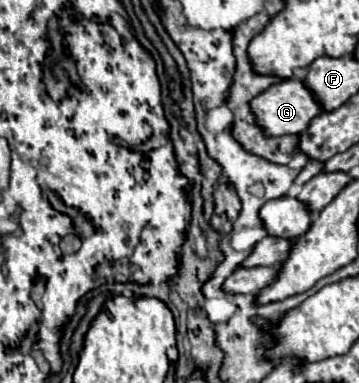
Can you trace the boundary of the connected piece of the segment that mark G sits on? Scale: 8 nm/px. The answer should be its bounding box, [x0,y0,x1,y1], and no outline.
[250,80,322,136]

